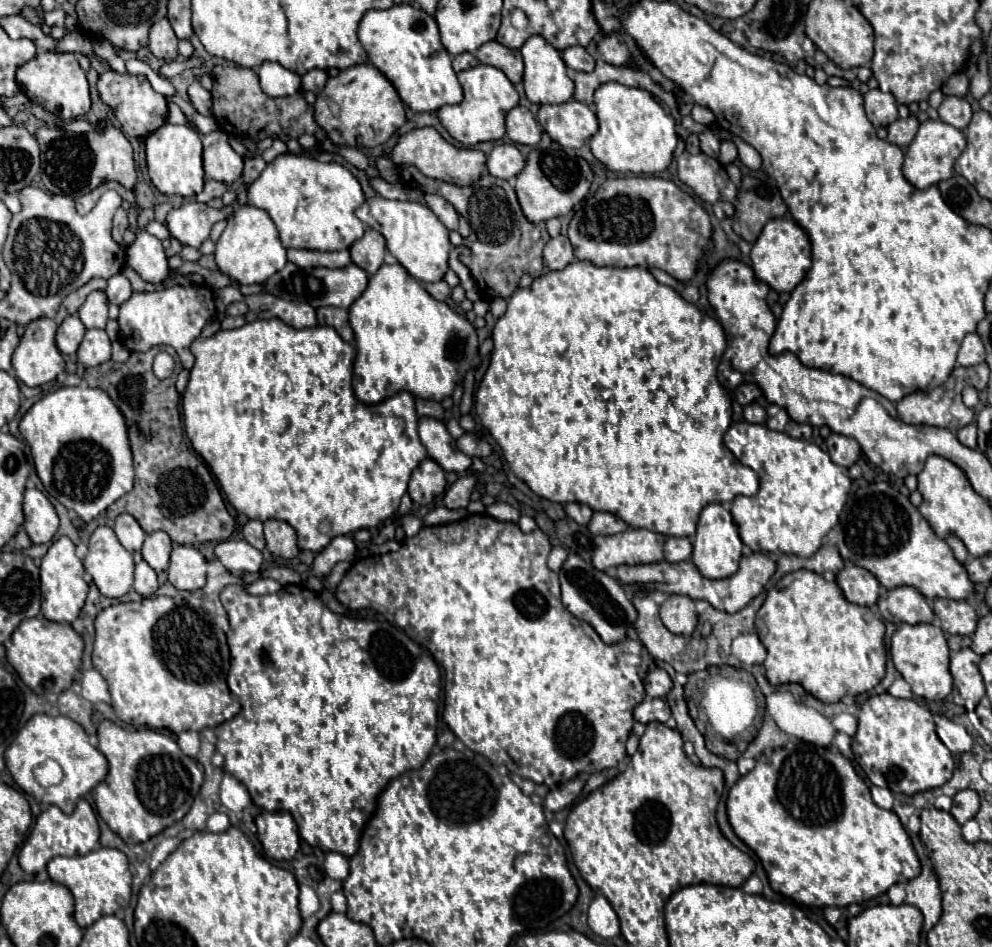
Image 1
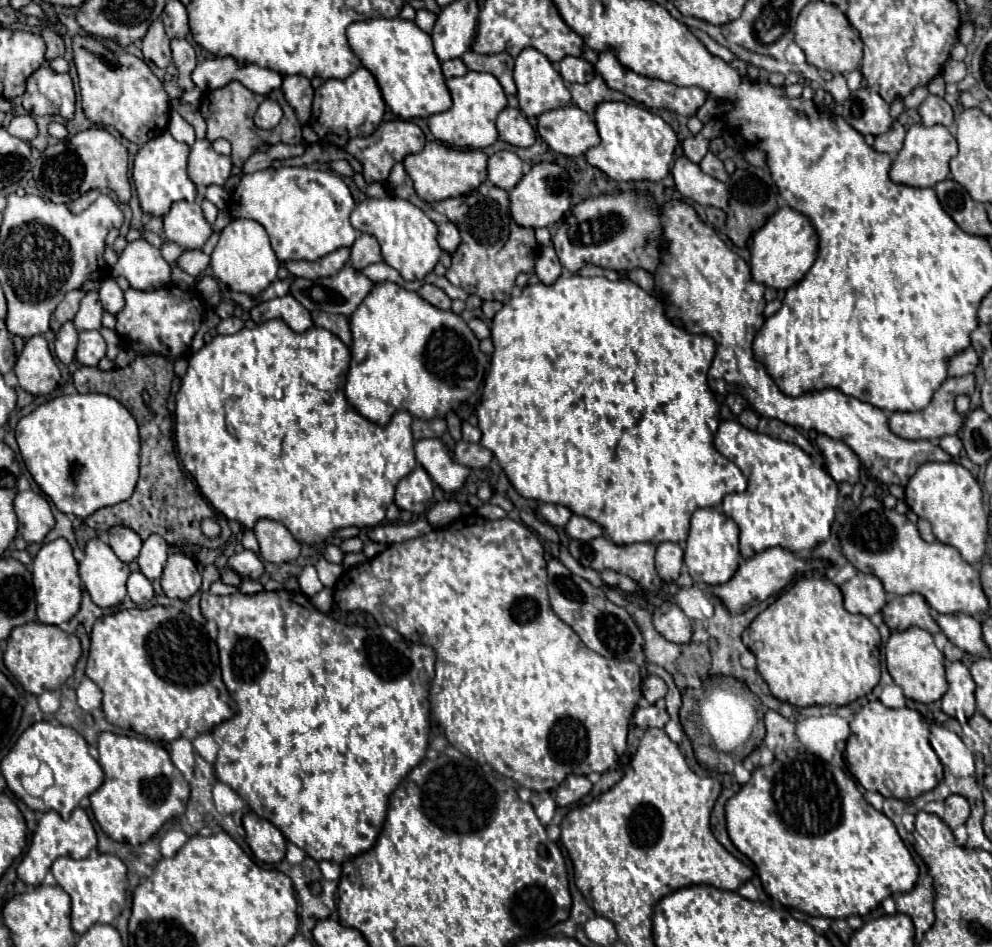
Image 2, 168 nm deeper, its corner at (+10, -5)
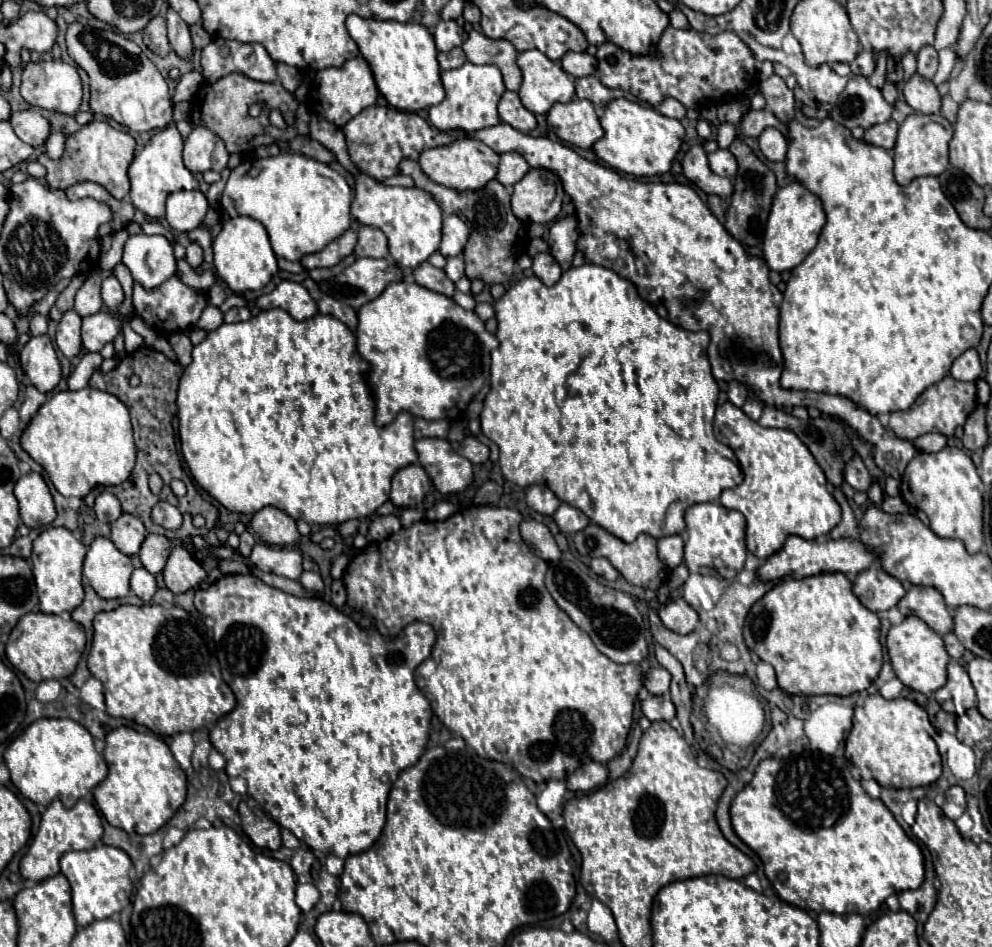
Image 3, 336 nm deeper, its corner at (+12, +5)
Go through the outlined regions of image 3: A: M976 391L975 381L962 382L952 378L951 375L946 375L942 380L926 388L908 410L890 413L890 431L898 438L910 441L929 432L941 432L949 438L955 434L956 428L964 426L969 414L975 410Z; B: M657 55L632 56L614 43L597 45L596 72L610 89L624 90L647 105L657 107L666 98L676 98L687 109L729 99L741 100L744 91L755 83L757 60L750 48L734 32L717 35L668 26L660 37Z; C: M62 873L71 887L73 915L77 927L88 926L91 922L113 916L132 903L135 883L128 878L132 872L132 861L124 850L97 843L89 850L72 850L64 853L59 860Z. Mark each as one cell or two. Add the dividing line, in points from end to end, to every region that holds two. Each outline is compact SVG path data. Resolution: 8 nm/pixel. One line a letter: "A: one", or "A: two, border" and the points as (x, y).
A: one
B: one
C: one

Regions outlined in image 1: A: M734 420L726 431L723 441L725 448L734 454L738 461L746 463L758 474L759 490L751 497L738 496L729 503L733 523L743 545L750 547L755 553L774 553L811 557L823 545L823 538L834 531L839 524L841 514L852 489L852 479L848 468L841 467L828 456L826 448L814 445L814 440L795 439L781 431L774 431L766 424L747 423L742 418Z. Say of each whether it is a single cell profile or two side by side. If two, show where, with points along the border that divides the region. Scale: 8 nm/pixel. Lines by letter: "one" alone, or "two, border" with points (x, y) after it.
A: one

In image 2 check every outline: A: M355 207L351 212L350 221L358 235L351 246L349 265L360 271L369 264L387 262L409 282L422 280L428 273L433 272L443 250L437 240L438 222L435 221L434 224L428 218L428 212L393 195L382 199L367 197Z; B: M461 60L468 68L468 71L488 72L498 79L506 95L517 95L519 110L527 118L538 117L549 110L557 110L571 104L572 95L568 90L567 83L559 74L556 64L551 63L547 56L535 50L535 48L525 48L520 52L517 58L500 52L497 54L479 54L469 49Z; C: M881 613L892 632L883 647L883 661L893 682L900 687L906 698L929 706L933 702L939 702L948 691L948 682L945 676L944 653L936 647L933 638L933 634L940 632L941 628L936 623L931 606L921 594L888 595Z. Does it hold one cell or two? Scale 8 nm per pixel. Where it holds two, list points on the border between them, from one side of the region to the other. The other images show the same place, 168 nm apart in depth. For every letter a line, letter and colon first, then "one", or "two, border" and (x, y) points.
A: two, border (358, 233), (369, 233), (378, 242), (383, 261)
B: two, border (515, 58), (512, 76), (517, 94)
C: two, border (892, 633), (917, 626), (926, 629), (932, 634)

